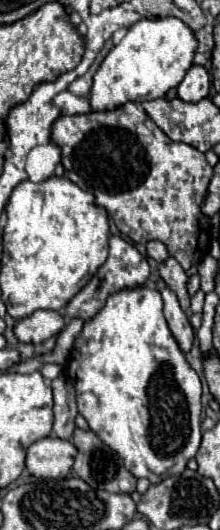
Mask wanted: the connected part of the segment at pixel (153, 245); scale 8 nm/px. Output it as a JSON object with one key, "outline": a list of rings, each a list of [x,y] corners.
{"outline":[[[157,240],[147,242],[147,244],[145,244],[145,248],[147,248],[147,256],[149,256],[149,258],[153,258],[153,260],[157,260],[157,262],[163,262],[163,260],[169,256],[167,248],[165,248],[161,242],[157,242]]]}

